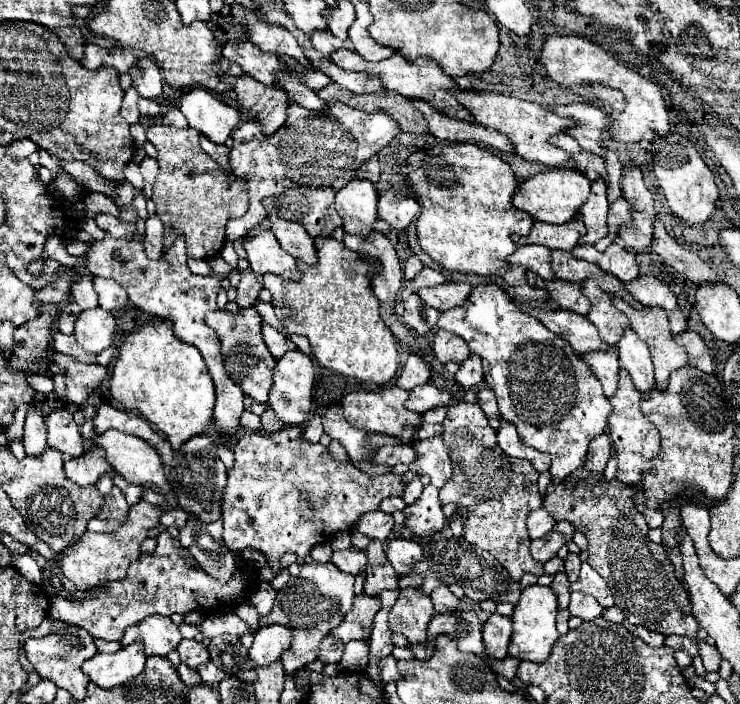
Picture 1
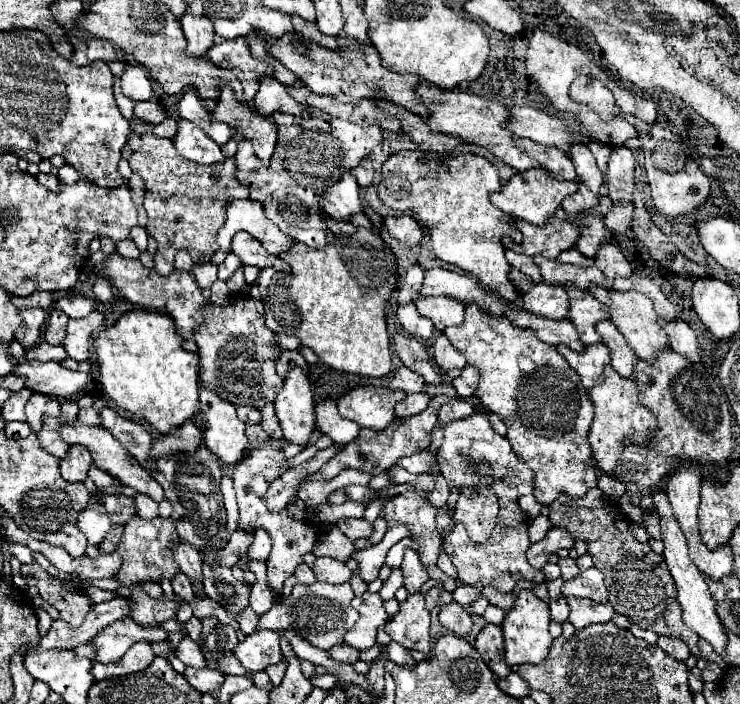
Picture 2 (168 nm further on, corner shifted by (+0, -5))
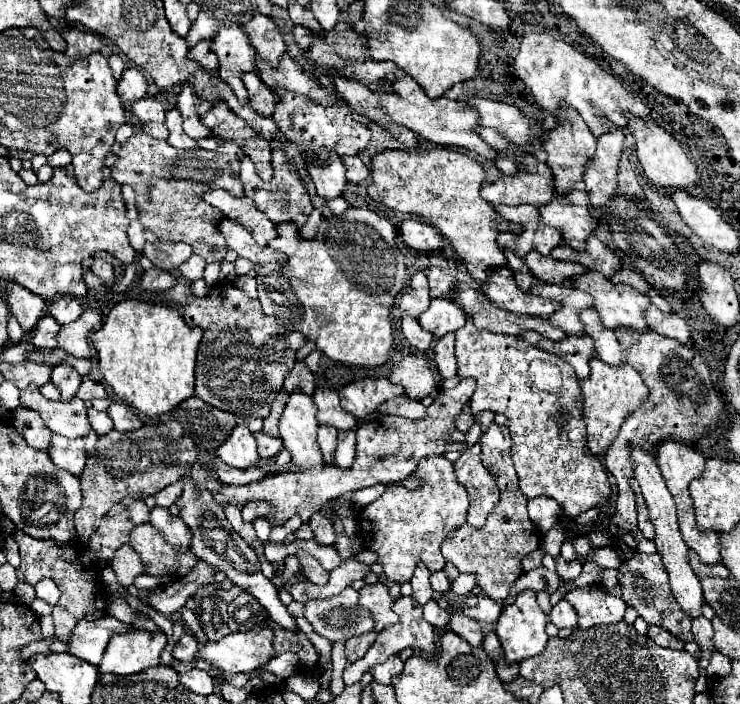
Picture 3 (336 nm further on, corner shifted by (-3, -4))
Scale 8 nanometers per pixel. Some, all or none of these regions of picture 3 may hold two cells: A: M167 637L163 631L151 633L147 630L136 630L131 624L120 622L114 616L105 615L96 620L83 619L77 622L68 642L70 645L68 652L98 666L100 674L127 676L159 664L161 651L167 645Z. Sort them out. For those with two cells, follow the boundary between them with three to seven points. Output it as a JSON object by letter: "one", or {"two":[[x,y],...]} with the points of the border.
{"A":{"two":[[134,630],[116,633],[108,641],[98,665]]}}

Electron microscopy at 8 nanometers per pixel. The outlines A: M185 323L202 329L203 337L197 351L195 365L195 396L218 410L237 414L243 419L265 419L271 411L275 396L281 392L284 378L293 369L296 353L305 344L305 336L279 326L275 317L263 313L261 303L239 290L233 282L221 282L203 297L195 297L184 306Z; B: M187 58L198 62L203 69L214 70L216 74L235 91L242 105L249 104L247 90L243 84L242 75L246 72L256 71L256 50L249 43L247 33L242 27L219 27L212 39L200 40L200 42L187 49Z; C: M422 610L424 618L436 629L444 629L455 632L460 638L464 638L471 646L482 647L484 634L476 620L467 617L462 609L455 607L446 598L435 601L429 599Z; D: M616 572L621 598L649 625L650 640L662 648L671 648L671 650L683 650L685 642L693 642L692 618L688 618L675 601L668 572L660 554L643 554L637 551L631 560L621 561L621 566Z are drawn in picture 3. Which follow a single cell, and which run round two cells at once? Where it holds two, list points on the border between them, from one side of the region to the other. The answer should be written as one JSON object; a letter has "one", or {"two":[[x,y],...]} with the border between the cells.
{"A":"one","B":{"two":[[212,39],[210,49],[217,58],[216,70]]},"C":{"two":[[438,601],[437,603],[448,614],[446,629]]},"D":{"two":[[649,625],[664,627],[684,643]]}}

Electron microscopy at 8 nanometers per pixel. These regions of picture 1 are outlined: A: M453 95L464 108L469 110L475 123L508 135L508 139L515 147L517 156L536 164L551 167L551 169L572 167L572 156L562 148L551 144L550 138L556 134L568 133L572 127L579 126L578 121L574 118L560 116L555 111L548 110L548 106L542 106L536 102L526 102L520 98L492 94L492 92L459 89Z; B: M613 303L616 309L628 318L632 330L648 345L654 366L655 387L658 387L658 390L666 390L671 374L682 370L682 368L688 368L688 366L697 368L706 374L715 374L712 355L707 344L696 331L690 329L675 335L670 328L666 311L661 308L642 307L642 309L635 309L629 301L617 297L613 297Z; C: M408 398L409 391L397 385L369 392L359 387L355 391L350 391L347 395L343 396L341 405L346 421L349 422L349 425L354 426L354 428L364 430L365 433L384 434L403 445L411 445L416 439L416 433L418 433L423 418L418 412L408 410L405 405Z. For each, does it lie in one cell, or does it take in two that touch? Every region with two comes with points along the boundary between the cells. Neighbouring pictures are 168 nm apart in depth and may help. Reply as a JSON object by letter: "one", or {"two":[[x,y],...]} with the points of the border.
{"A":"one","B":{"two":[[675,335],[675,341],[685,349],[689,365]]},"C":"one"}

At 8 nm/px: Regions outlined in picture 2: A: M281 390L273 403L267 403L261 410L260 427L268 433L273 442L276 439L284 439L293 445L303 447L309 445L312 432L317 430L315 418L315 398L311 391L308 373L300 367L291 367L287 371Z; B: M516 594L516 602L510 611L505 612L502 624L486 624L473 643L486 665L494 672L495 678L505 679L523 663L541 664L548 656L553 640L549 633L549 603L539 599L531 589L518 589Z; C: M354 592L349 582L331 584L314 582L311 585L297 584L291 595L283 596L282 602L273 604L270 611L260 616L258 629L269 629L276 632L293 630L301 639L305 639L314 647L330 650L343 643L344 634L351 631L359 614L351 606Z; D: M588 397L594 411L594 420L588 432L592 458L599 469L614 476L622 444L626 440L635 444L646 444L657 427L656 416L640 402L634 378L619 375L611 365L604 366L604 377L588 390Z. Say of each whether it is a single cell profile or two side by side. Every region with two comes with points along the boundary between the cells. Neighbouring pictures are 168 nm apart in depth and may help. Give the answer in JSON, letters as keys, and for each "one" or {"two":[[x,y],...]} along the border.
{"A":{"two":[[273,402],[275,416],[283,436]]},"B":{"two":[[499,626],[503,636],[503,659],[515,667]]},"C":"one","D":"one"}

